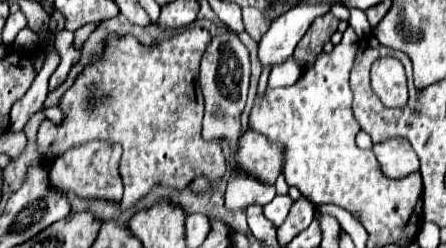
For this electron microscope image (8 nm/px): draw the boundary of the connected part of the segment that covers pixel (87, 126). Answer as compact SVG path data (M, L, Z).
M194 26L176 34L170 40L160 42L158 46L144 46L132 34L116 34L110 32L104 40L104 52L98 58L92 58L90 64L76 76L74 84L60 98L58 106L64 112L64 120L54 124L44 120L38 130L38 154L40 158L56 160L66 150L92 142L106 140L120 144L124 148L124 158L120 164L120 174L124 180L124 196L120 202L120 210L126 212L134 208L138 200L142 200L154 186L166 186L174 190L186 188L192 180L204 176L208 184L216 184L226 172L226 160L220 152L220 140L204 140L202 138L202 116L204 116L204 96L198 86L198 70L202 54L206 52L206 44L210 44L212 36L208 30Z

